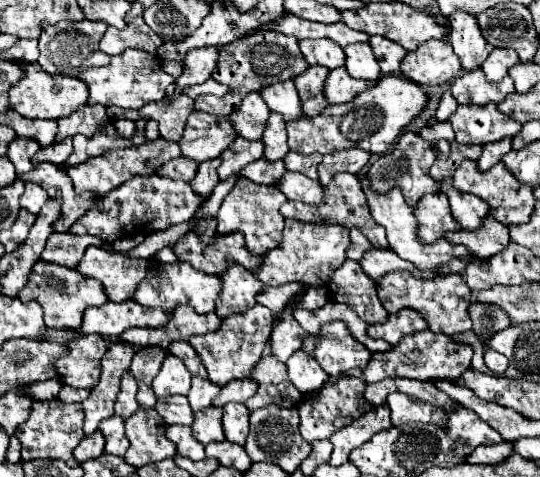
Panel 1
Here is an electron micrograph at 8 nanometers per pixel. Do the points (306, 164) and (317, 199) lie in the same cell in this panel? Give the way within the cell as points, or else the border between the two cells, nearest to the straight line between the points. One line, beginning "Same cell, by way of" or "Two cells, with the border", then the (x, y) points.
Two cells, with the border (287, 171), (301, 173), (306, 177), (318, 179)

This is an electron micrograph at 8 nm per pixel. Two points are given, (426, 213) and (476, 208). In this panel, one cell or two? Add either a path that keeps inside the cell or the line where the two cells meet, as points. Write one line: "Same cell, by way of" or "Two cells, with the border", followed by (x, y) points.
Two cells, with the border (440, 192), (445, 193), (448, 196), (452, 217), (454, 217), (454, 219), (462, 226), (462, 230)

